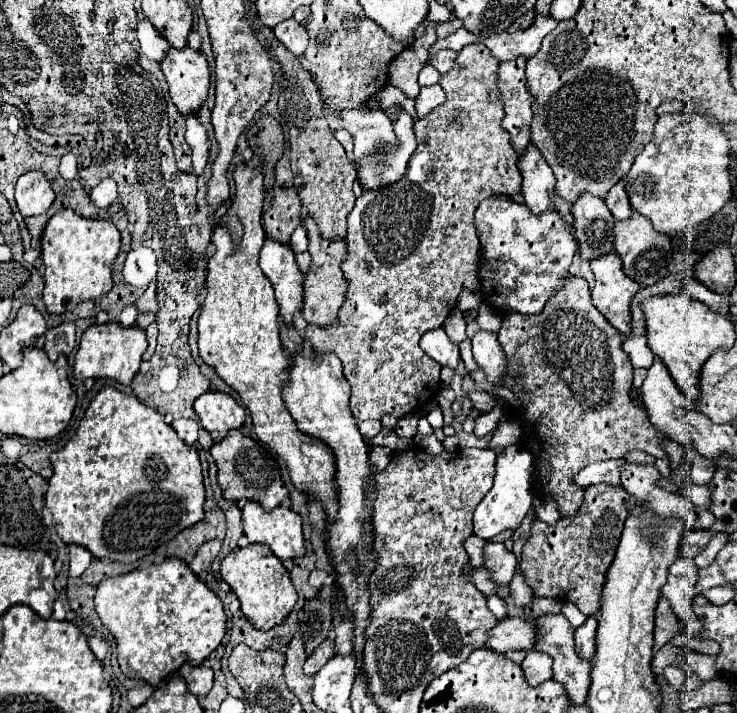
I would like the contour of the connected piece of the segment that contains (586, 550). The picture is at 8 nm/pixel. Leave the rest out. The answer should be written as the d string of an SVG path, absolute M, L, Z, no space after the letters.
M599 483L585 487L583 503L573 517L561 517L555 525L543 521L531 523L531 537L523 547L519 569L523 571L535 597L557 597L571 601L583 615L593 615L601 607L601 591L607 569L615 559L623 523L637 499L623 487Z

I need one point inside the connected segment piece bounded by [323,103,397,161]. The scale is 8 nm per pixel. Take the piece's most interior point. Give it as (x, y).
(369, 127)

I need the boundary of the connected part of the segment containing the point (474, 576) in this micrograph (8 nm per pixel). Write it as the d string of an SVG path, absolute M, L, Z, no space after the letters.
M471 567L471 573L469 573L471 577L471 583L477 587L477 589L481 589L485 595L493 595L495 591L497 591L497 585L489 579L489 571L485 569L485 567L479 567L479 569L473 569Z

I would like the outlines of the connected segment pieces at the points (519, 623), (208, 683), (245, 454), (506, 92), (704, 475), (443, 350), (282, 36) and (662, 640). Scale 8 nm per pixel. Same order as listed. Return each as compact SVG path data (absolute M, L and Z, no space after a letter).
M505 617L497 621L493 629L489 629L489 639L485 647L497 653L507 653L507 651L527 651L533 649L535 645L535 633L537 627L531 625L529 619L517 619L517 617Z
M185 663L181 669L179 669L181 677L185 679L187 683L187 691L193 693L195 697L201 697L201 695L207 695L213 687L213 671L211 669L205 669L205 667L193 667L189 663Z
M229 431L223 441L211 447L211 455L217 463L217 483L221 487L223 499L257 501L265 511L271 511L289 497L289 489L283 485L279 469L273 469L263 447L257 441L241 435L241 431Z
M517 57L511 61L503 61L499 65L499 91L505 103L505 119L503 127L511 135L511 143L517 153L525 151L529 145L529 127L531 127L531 103L533 95L527 89L525 79L525 57Z
M701 455L693 457L693 463L691 463L691 479L693 479L693 483L709 485L709 481L713 479L713 473L715 473L713 461L709 461L709 459L701 457Z
M437 327L437 329L431 329L427 331L423 337L421 337L421 349L433 357L439 365L443 367L451 367L455 369L461 355L459 355L459 347L447 337L445 329L443 327Z
M293 17L279 23L275 29L273 29L275 37L287 47L287 51L291 51L295 57L301 57L307 49L307 41L309 41L309 35L305 31L305 27L301 23L297 23Z
M661 597L659 605L657 605L657 613L655 613L655 645L653 645L653 651L657 653L665 643L669 643L679 633L679 629L681 629L679 619L673 615L669 601Z

